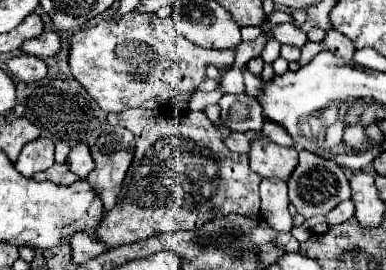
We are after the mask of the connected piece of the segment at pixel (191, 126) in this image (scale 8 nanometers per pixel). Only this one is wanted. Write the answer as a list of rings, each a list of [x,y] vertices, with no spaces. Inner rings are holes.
[[[169,106],[161,110],[135,108],[107,114],[107,122],[131,130],[137,146],[115,208],[93,232],[93,238],[107,248],[147,240],[153,234],[195,230],[215,216],[241,214],[251,220],[259,218],[261,176],[249,168],[245,154],[227,150],[219,128],[203,112],[171,114]],[[209,208],[217,208],[217,212],[211,214]]]

